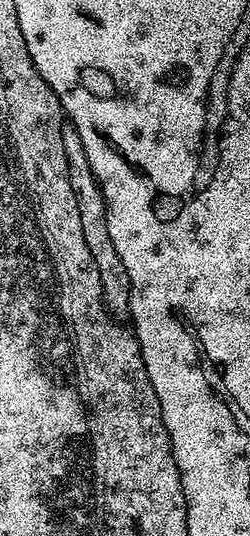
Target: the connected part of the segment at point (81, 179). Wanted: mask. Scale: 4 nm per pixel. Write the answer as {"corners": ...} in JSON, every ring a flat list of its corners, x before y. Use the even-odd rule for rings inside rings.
{"corners":[[70,124,65,125,62,132,62,148,68,161,68,179,74,188,74,196,78,200,78,216,82,220,82,236,86,236,86,248,90,248,90,256,94,256,94,264,98,268,100,283,104,289,104,304,109,314,117,320,129,317,130,276,126,276,126,264,118,256,118,248,114,248,114,240,110,240,108,227,108,209,100,191,100,181,90,168,90,160,86,160,86,148,82,148,82,136]]}

